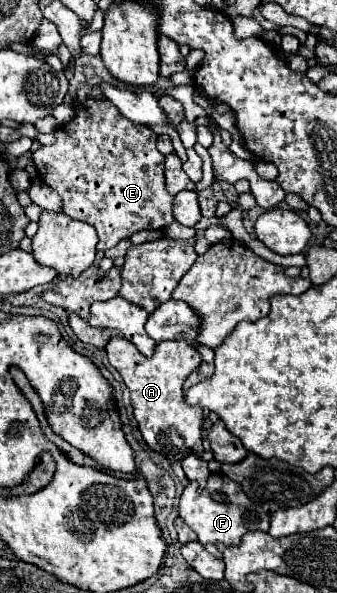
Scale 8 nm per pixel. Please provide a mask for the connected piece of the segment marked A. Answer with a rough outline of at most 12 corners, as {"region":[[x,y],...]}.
{"region":[[129,340],[105,350],[131,392],[147,446],[169,462],[201,456],[205,414],[183,404],[199,368],[185,342],[147,358]]}

